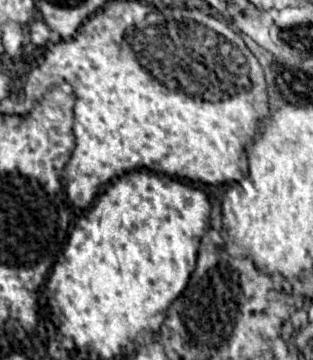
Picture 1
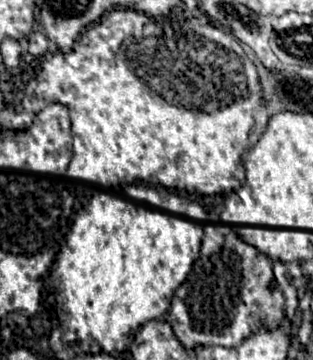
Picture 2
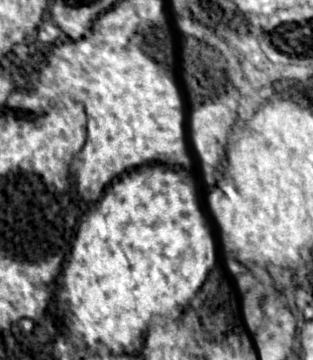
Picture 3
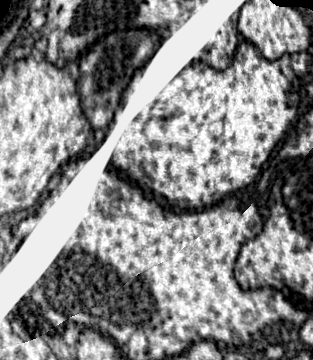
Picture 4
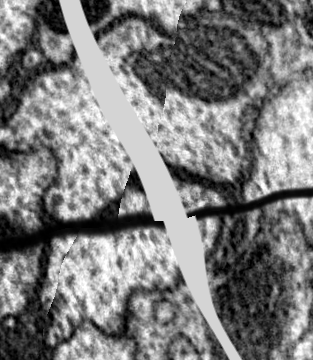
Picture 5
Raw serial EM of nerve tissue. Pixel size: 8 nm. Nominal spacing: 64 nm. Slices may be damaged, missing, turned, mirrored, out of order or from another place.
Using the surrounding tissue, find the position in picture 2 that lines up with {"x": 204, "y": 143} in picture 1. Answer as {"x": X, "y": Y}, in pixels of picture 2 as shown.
{"x": 202, "y": 154}

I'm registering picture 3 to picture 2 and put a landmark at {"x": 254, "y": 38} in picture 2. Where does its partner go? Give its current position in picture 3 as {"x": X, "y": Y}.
{"x": 240, "y": 36}

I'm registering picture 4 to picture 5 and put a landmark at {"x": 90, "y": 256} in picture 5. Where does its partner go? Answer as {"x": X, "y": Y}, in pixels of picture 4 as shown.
{"x": 249, "y": 114}

